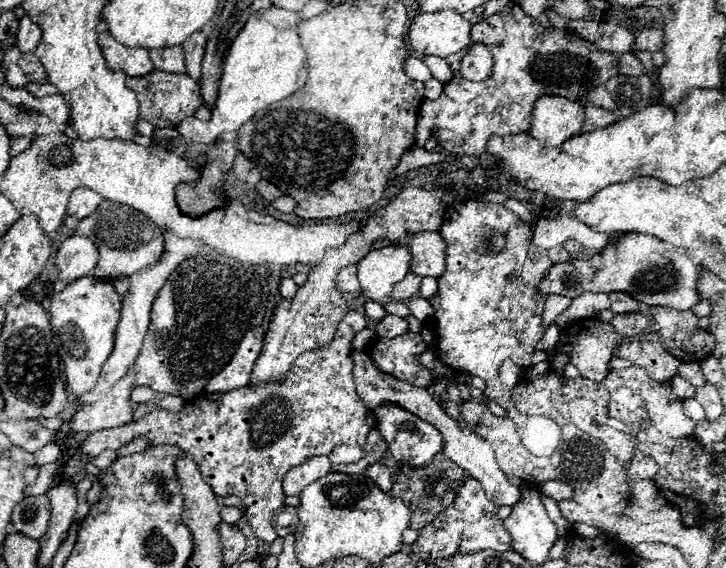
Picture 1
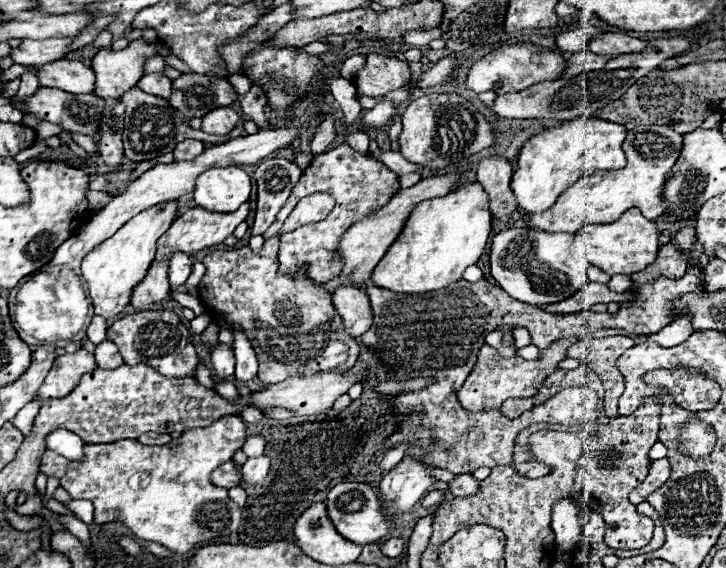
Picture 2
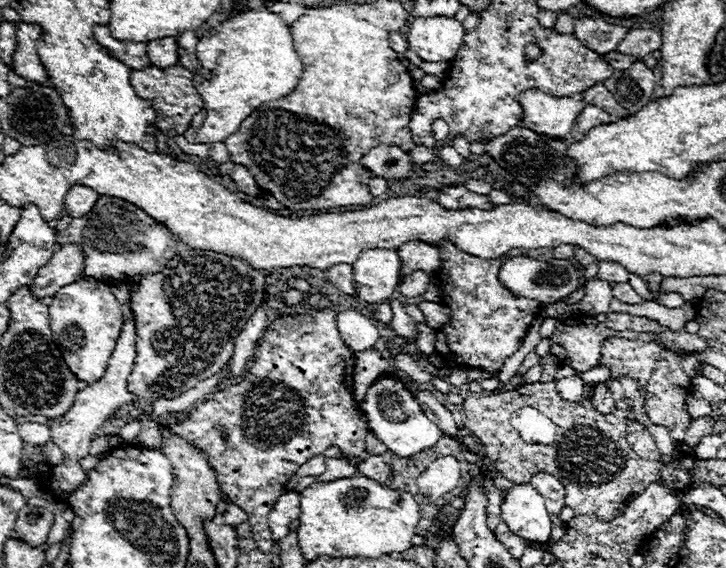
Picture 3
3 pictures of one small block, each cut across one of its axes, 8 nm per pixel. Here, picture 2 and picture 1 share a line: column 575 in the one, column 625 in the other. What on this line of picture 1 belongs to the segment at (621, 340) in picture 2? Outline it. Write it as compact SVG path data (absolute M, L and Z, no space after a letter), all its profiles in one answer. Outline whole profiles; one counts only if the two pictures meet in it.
M626 342L618 348L616 354L644 368L648 376L658 382L668 382L680 366L680 362L670 356L660 342Z

